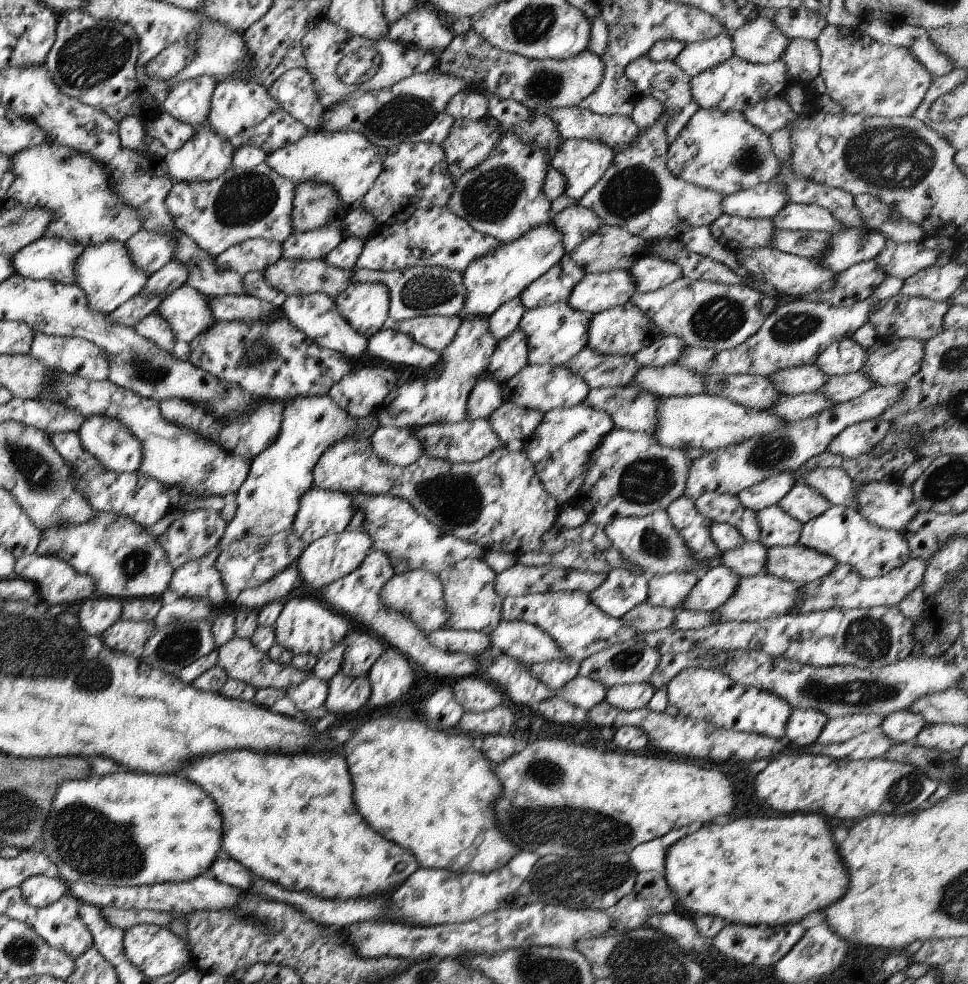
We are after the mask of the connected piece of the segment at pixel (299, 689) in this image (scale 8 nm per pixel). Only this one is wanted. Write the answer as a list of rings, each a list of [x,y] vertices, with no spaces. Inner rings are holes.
[[[310,675],[303,682],[285,689],[285,696],[293,702],[297,712],[311,712],[324,704],[327,696],[327,681]]]

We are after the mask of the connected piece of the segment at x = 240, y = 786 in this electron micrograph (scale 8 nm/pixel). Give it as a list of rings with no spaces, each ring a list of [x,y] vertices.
[[[223,750],[223,754],[203,754],[191,758],[181,770],[191,782],[211,796],[221,814],[221,855],[236,860],[254,877],[273,884],[277,882],[285,890],[307,891],[313,898],[327,900],[389,896],[389,891],[399,888],[419,868],[407,850],[377,836],[361,820],[351,802],[351,782],[345,760],[335,752],[281,754]]]

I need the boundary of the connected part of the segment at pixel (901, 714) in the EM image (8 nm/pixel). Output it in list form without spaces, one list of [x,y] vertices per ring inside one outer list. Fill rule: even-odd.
[[[899,709],[882,717],[879,730],[891,740],[891,744],[913,742],[915,734],[925,724],[926,722],[923,722],[923,718],[919,714],[913,714],[907,709]]]

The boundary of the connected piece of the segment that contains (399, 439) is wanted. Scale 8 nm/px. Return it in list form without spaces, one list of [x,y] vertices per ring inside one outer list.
[[[379,427],[371,434],[370,445],[377,458],[392,465],[407,467],[424,451],[415,436],[417,428]]]

